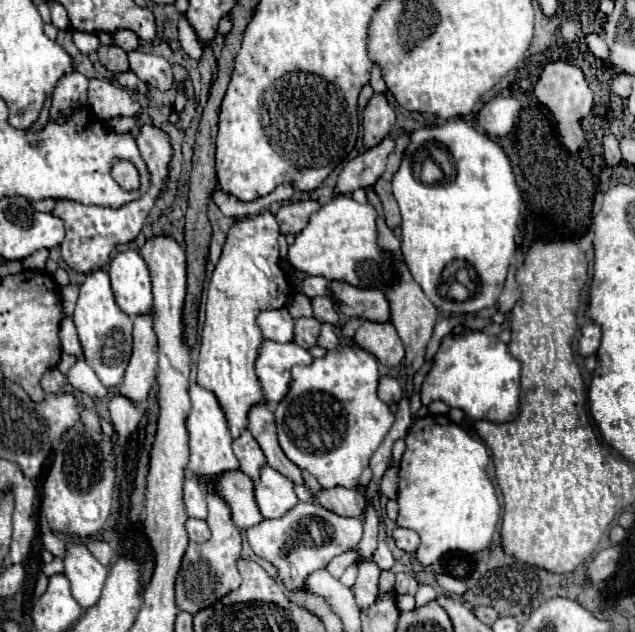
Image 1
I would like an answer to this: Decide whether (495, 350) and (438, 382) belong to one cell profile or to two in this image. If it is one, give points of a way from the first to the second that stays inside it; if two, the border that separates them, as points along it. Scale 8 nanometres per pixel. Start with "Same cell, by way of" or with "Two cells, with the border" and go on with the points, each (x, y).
Same cell, by way of (489, 363)

